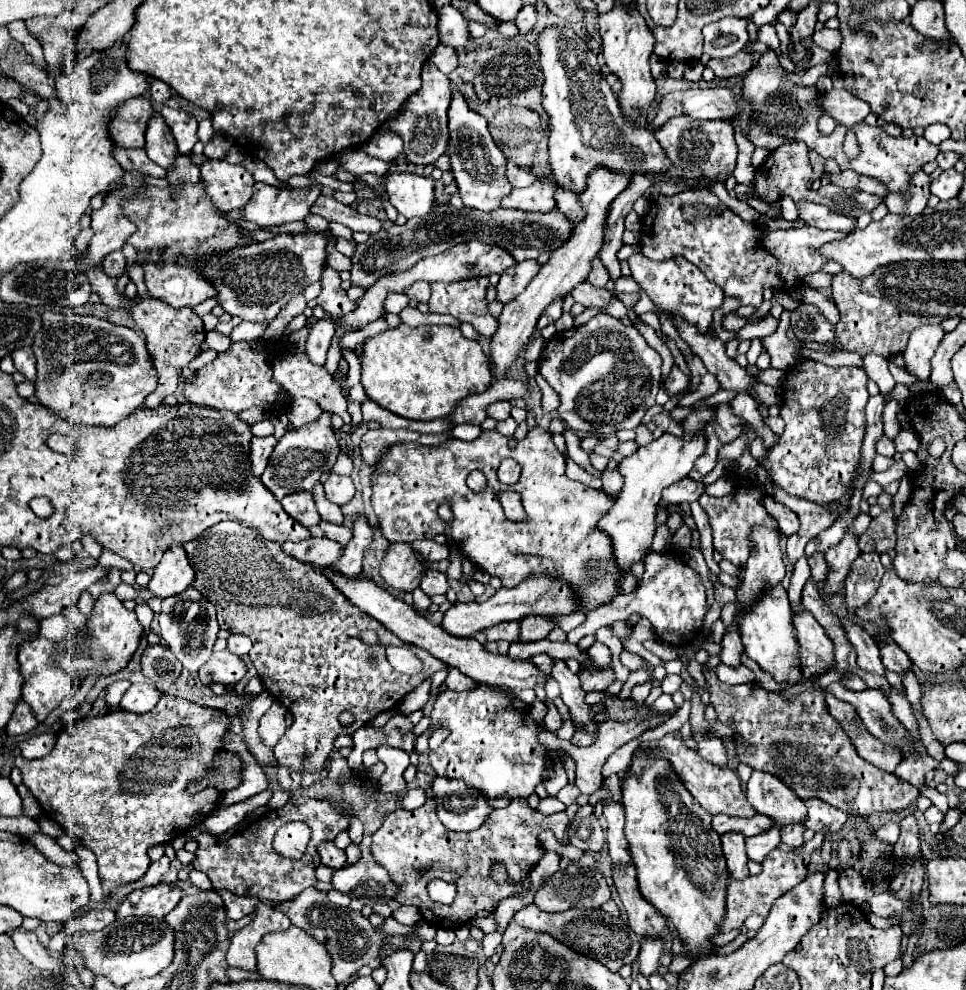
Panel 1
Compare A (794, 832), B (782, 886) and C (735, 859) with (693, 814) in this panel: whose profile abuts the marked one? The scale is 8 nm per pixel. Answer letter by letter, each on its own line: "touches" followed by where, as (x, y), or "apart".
A: apart
B: touches (725, 906)
C: touches (723, 858)

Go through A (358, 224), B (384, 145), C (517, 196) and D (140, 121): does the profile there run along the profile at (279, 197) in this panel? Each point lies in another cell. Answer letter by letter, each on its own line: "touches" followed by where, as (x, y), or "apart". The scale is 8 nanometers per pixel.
A: touches (314, 203)
B: apart
C: apart
D: apart

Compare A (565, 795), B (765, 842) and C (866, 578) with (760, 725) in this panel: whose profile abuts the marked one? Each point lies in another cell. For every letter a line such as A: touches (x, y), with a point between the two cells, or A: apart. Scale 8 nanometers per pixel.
A: apart
B: apart
C: apart

